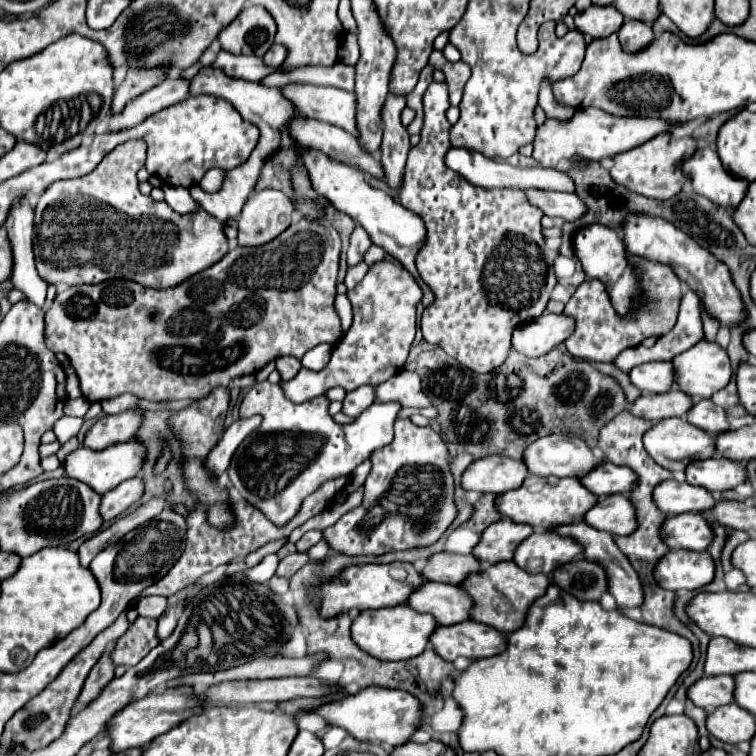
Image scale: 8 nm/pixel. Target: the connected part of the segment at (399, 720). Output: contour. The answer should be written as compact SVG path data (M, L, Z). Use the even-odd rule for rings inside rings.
M362 689L362 693L346 695L334 703L328 703L320 709L316 709L318 715L322 715L330 725L338 725L346 729L350 735L354 735L360 741L372 741L372 743L388 743L388 745L402 745L412 739L414 731L420 727L422 721L422 703L418 697L404 689Z

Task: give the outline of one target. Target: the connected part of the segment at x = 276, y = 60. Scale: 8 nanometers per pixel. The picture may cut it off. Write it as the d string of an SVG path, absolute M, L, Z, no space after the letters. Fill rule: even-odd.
M272 45L272 49L264 55L266 65L274 65L274 67L282 65L284 59L286 59L286 47L284 45Z

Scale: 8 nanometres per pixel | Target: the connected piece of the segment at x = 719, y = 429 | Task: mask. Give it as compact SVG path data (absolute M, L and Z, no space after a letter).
M702 399L702 401L694 403L694 409L690 409L686 419L710 435L718 435L718 433L724 433L730 429L726 411L718 405L714 405L710 399Z

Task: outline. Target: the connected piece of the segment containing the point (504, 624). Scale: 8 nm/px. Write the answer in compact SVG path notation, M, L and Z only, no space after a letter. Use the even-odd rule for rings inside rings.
M502 561L498 565L486 567L482 573L470 575L460 587L472 595L476 601L472 609L472 619L484 625L492 625L500 629L502 633L512 633L518 631L526 623L528 609L532 603L546 593L546 587L550 585L546 575L532 575L526 573L524 569L518 569L514 561Z

